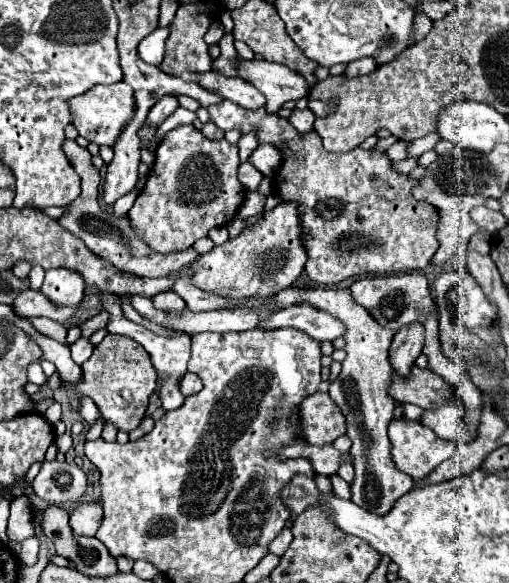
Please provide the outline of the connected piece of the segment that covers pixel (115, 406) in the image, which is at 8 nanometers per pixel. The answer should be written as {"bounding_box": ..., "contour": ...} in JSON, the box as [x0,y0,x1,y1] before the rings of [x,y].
{"bounding_box":[60,334,155,432],"contour":[[[107,334],[99,346],[95,346],[93,356],[81,366],[83,368],[83,380],[75,386],[61,384],[60,388],[67,390],[79,390],[85,396],[89,396],[103,418],[113,422],[119,430],[131,432],[135,430],[149,406],[149,396],[155,390],[155,368],[149,360],[149,354],[145,348],[125,336]]]}

